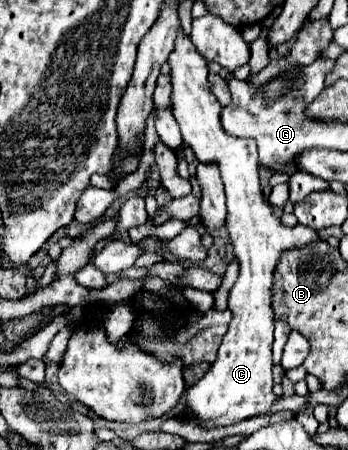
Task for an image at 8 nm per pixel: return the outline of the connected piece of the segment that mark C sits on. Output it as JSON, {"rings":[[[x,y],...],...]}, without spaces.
{"rings":[[[178,31],[176,45],[168,57],[168,63],[172,67],[170,75],[174,87],[174,117],[180,125],[184,143],[190,143],[196,159],[200,163],[214,163],[220,169],[228,203],[226,227],[230,233],[234,255],[240,261],[240,275],[228,297],[228,309],[234,313],[234,319],[230,321],[230,329],[218,349],[216,363],[196,385],[186,391],[186,415],[196,419],[196,425],[202,429],[228,427],[252,415],[266,413],[278,399],[272,393],[274,313],[270,285],[282,251],[318,241],[318,235],[314,229],[308,229],[304,225],[296,225],[294,229],[284,227],[276,217],[272,205],[266,203],[258,175],[260,165],[256,141],[236,139],[224,133],[220,125],[222,105],[210,91],[206,79],[206,61],[204,57],[200,57],[192,41],[182,31]]]}

